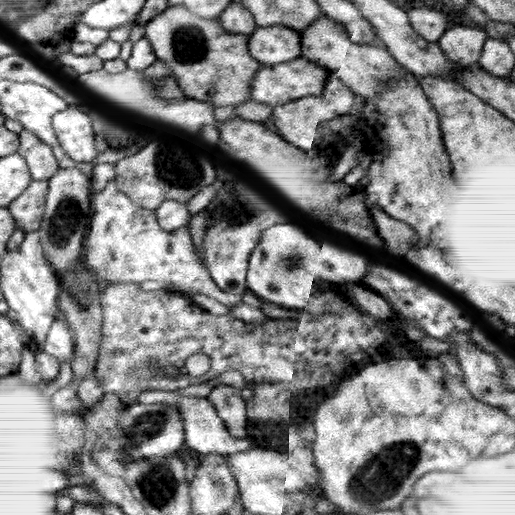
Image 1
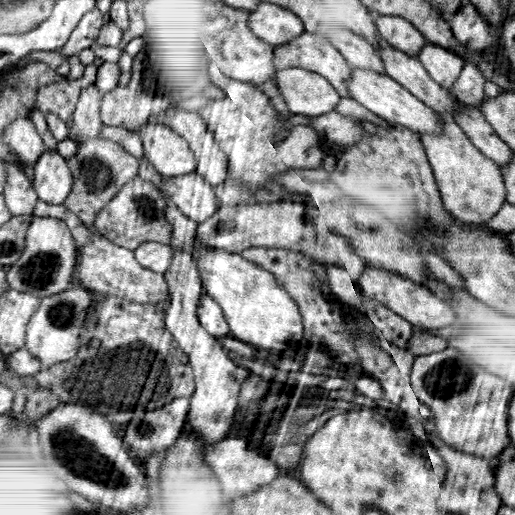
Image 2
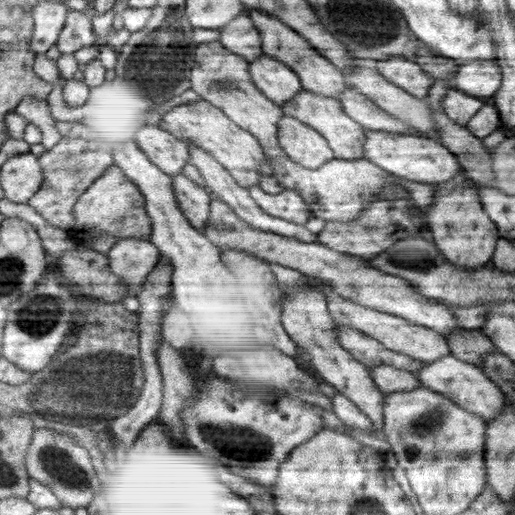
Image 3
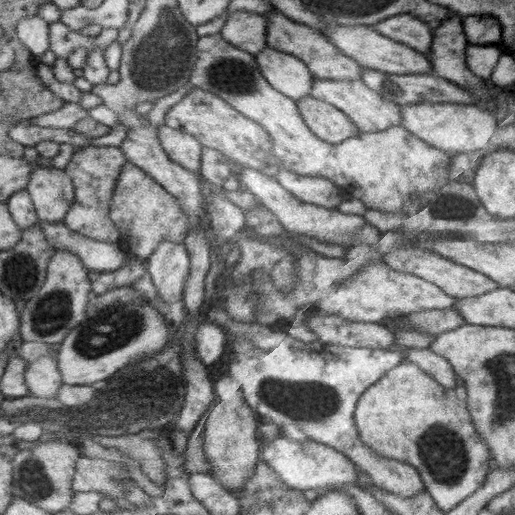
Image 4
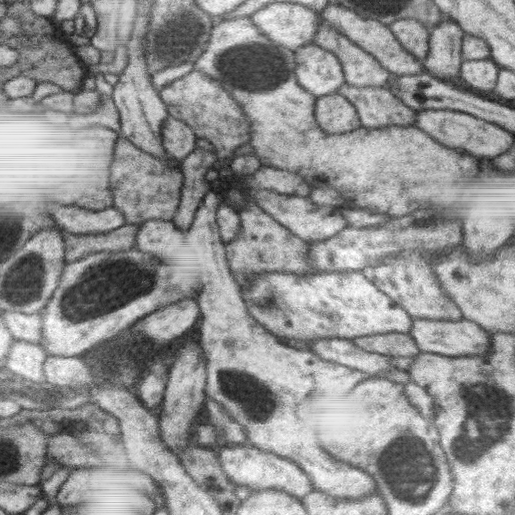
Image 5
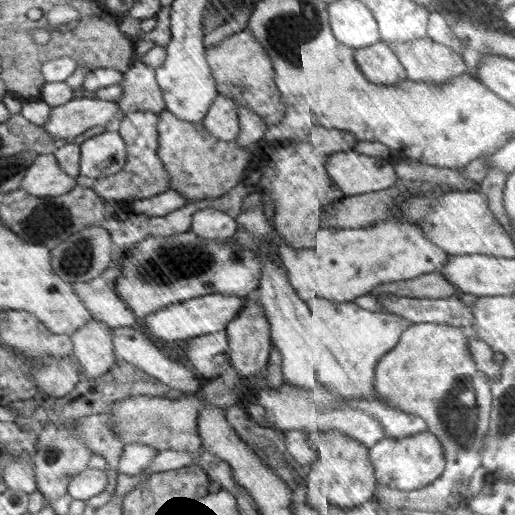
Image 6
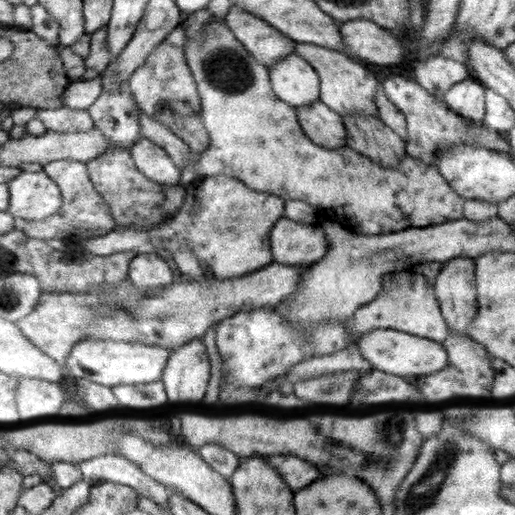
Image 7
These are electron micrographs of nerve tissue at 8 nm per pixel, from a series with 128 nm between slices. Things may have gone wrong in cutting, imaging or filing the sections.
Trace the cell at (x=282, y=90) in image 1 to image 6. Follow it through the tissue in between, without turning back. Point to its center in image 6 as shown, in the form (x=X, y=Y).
(x=426, y=60)

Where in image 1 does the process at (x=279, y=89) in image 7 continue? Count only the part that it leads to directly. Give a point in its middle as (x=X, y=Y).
(x=276, y=45)

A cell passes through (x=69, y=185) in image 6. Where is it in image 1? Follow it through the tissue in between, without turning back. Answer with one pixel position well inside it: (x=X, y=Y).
(x=6, y=179)

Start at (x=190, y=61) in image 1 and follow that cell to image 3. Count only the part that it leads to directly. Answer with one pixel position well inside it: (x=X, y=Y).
(x=342, y=192)

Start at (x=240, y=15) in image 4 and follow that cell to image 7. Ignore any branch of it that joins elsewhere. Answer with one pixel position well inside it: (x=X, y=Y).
(x=269, y=45)

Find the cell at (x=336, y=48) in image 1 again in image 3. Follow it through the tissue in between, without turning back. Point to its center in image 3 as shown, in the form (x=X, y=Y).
(x=356, y=105)

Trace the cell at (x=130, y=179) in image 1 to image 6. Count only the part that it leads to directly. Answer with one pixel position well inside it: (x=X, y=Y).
(x=202, y=168)

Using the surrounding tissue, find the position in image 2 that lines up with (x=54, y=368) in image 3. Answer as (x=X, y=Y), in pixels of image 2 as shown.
(x=83, y=356)

